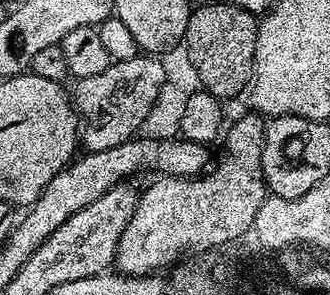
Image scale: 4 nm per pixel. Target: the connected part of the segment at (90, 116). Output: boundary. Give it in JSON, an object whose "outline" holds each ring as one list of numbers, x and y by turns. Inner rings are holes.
{"outline":[[138,53,131,61,110,62,103,73,76,80,71,98,79,116,79,143,86,152,115,149,140,132,164,85,161,59]]}

